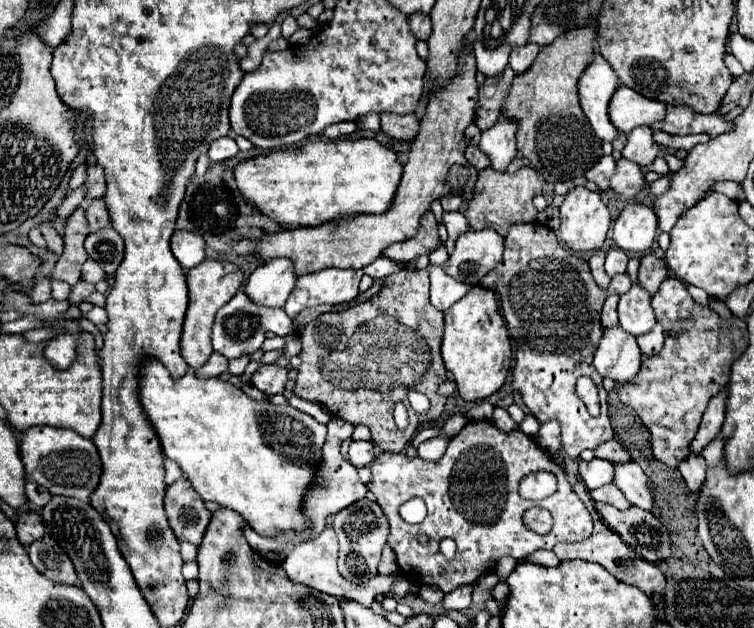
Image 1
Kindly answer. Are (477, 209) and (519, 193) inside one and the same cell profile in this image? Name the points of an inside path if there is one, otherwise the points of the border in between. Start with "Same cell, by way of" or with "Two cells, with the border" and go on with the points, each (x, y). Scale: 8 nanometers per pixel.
Same cell, by way of (499, 201)

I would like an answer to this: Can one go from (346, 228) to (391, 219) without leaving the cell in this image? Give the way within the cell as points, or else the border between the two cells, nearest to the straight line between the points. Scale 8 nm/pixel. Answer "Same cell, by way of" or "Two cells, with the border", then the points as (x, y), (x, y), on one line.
Same cell, by way of (368, 234)

